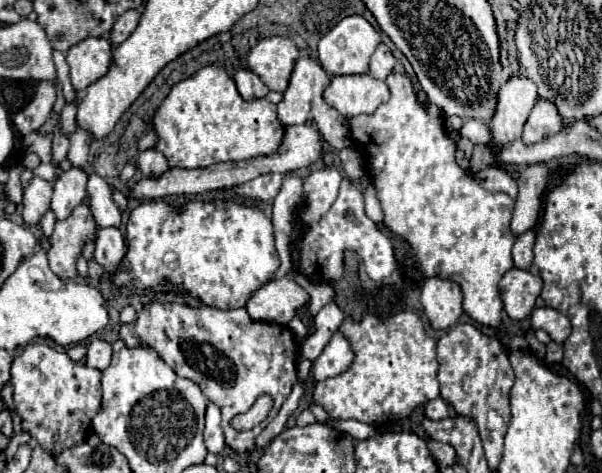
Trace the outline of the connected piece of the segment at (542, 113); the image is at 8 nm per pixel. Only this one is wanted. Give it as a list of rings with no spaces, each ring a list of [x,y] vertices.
[[[539,98],[533,112],[529,114],[529,120],[525,122],[523,140],[527,144],[541,142],[541,140],[553,136],[555,132],[559,132],[561,126],[563,126],[563,120],[561,120],[559,110],[555,108],[555,104],[551,104],[549,100]]]

